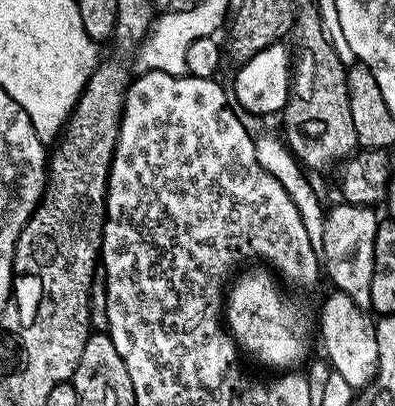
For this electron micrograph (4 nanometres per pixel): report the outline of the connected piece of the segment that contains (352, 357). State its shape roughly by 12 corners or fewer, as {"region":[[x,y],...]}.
{"region":[[332,290],[319,311],[322,354],[348,388],[374,383],[375,323]]}

